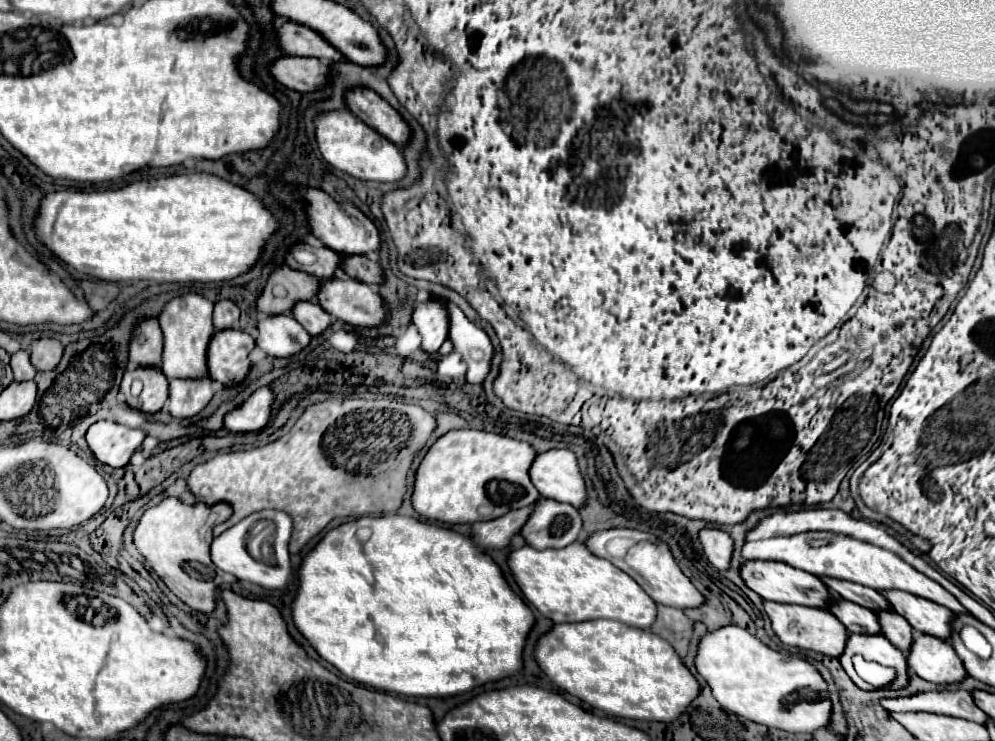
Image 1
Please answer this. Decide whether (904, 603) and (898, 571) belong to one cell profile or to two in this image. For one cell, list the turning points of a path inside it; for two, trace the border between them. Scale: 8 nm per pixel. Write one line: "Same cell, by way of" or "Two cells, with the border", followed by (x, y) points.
Two cells, with the border (882, 593), (886, 590), (901, 590), (936, 602), (940, 606), (945, 606), (955, 615)

